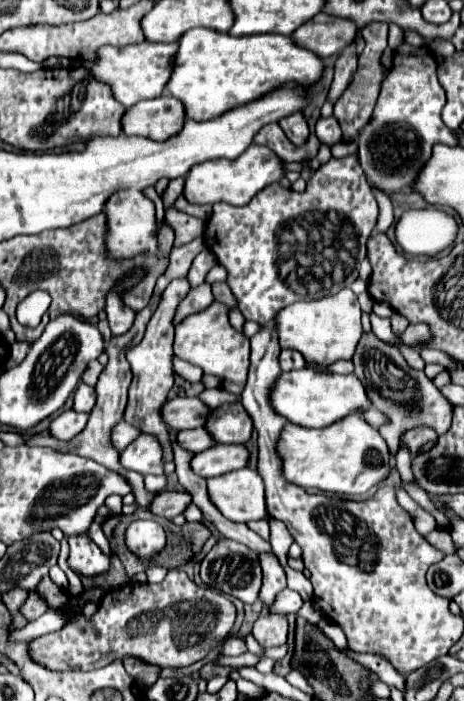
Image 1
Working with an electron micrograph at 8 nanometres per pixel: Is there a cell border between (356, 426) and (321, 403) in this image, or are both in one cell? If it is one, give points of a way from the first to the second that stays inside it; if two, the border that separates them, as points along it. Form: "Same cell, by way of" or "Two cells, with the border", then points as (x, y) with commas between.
Two cells, with the border (288, 421), (308, 429), (323, 429), (333, 424), (333, 422), (338, 422), (341, 418), (347, 417), (349, 414), (361, 414)

